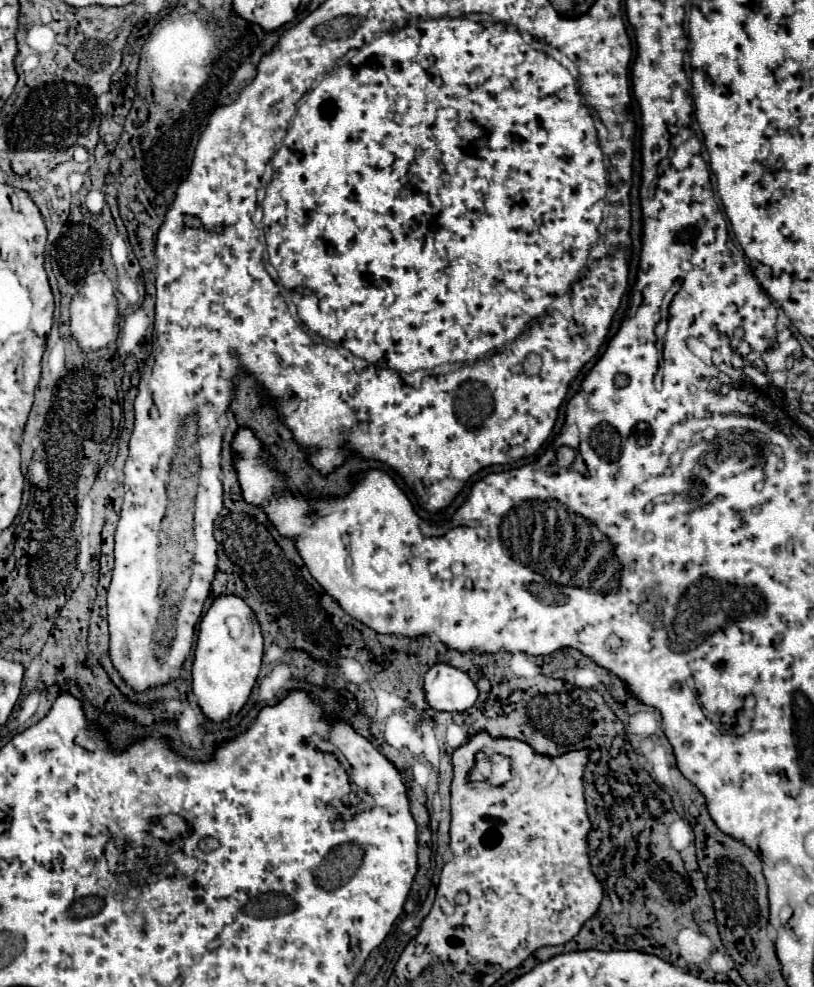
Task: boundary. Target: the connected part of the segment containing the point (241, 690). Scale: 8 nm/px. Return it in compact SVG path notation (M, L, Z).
M237 596L217 598L201 620L193 662L193 694L205 718L219 724L241 712L263 664L263 636L253 610Z

